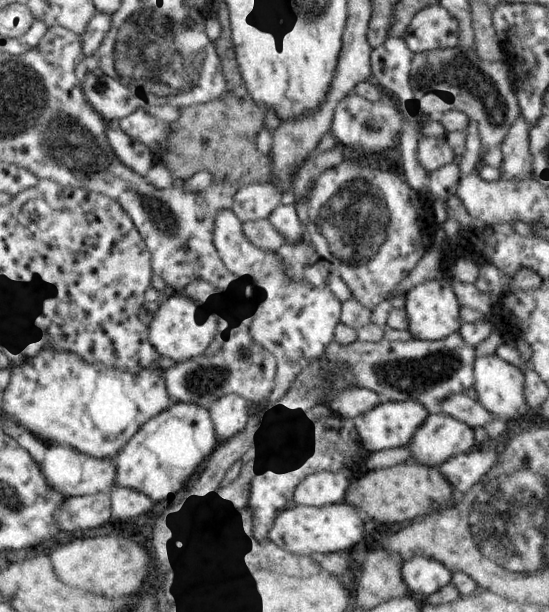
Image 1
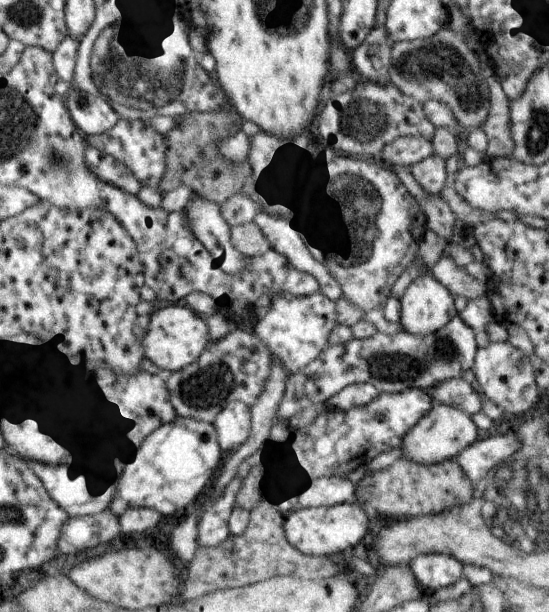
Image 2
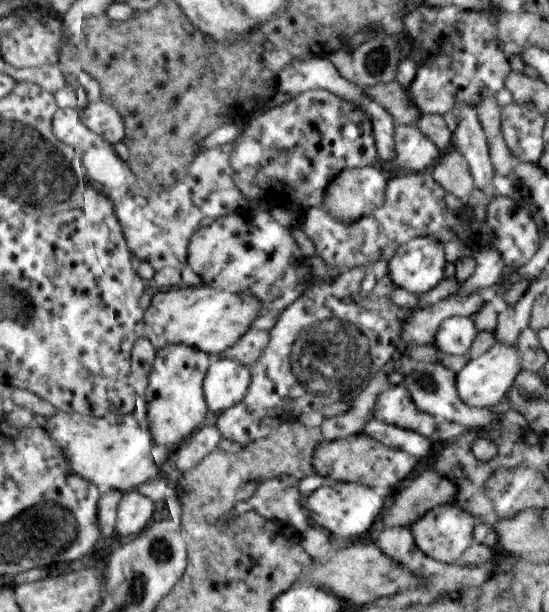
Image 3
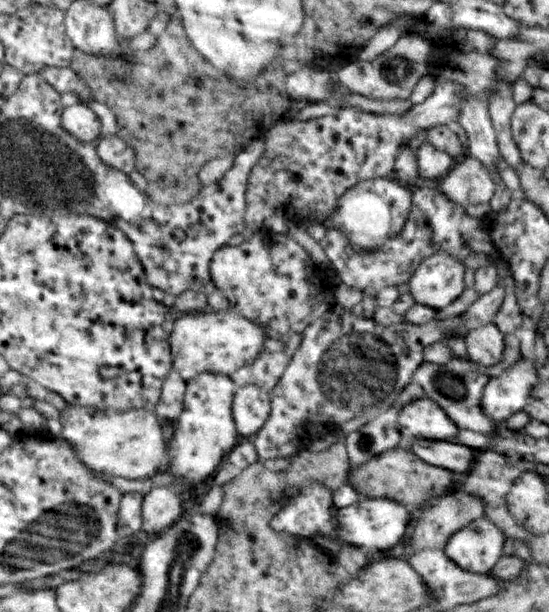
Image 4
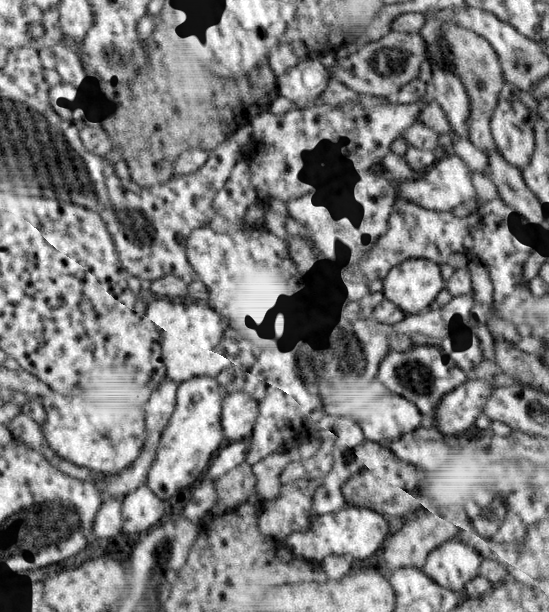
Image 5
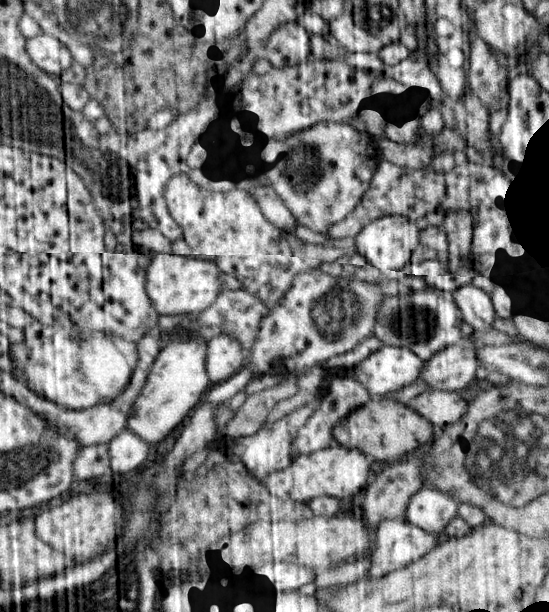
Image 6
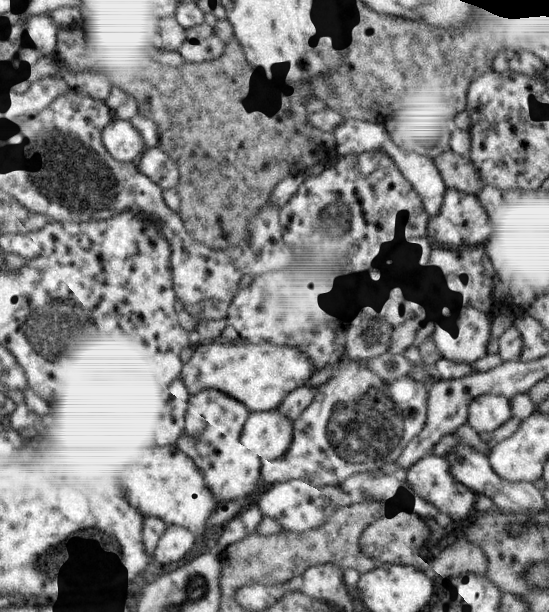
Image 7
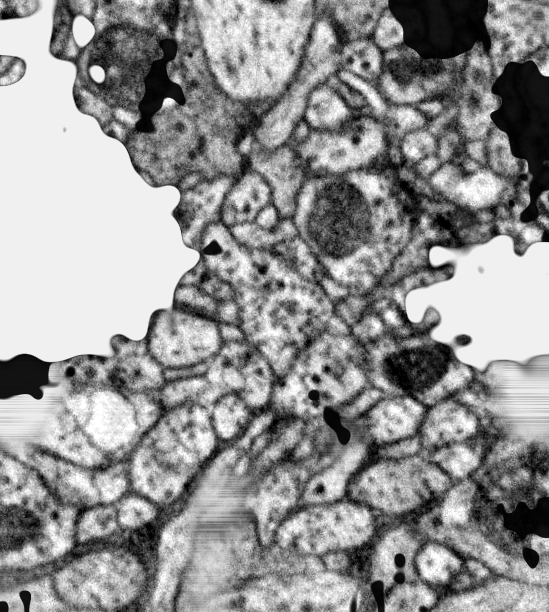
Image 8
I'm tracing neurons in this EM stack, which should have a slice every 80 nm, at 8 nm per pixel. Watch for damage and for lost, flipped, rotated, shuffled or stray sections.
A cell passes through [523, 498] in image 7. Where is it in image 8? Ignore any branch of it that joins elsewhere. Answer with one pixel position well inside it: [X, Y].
[432, 366]

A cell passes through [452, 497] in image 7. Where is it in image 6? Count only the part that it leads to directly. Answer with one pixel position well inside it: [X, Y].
[391, 368]

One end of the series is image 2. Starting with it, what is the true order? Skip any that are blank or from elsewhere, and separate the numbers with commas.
2, 1, 8, 6, 5, 4, 3, 7

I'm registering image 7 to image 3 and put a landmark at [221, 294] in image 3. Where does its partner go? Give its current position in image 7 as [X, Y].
[264, 352]

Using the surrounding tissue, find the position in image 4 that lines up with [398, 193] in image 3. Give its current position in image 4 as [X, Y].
[414, 206]

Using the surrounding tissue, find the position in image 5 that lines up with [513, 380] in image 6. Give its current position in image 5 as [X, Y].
[509, 424]

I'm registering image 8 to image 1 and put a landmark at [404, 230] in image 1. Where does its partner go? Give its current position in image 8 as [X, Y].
[392, 224]

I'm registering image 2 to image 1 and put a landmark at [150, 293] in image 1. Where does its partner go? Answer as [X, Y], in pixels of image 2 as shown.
[143, 305]

